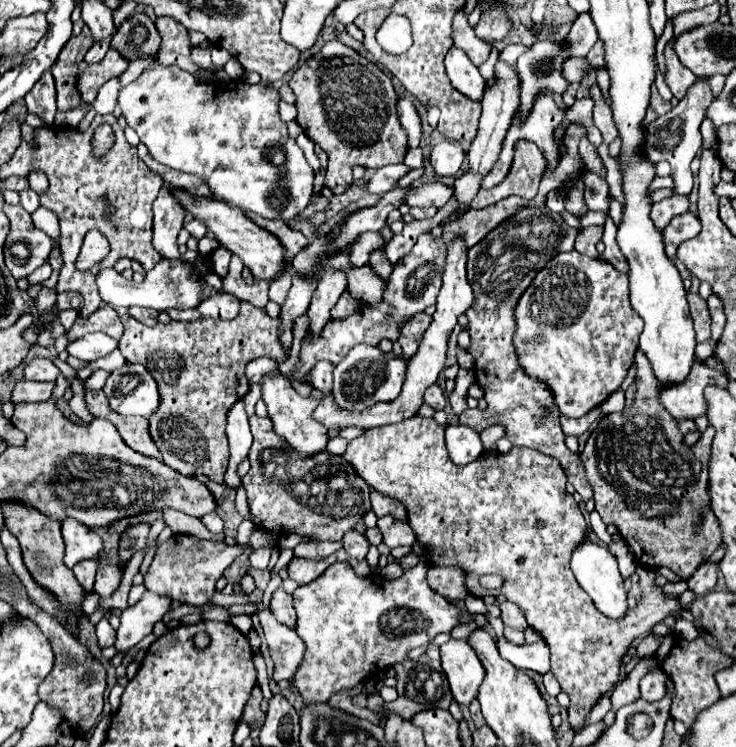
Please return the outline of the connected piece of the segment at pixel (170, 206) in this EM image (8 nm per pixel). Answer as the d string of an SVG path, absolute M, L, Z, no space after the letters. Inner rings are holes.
M163 186L163 188L161 188L161 192L159 192L159 196L157 196L157 200L153 202L153 248L155 248L163 258L179 258L179 260L194 264L197 256L199 256L198 252L194 254L194 259L180 259L181 254L178 251L177 237L179 230L183 228L183 218L185 218L185 210L183 210L183 206L181 206L181 204L179 204L171 194L169 194L169 188L167 188L167 186Z

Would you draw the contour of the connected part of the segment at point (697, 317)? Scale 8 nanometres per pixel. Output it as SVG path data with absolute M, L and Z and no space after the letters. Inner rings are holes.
M689 294L689 308L691 316L695 322L695 332L697 332L697 342L705 342L711 338L711 316L707 312L707 302L699 294Z

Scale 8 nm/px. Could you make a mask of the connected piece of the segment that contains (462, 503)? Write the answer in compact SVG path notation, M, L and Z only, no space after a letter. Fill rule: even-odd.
M417 414L411 420L403 420L393 426L365 430L347 444L343 458L367 484L377 488L381 494L393 496L405 504L409 526L415 530L419 542L429 550L429 564L463 568L467 572L465 584L469 594L481 596L483 588L479 584L479 576L483 574L499 574L503 578L503 586L497 594L517 604L523 610L529 626L535 628L551 648L551 672L559 680L561 690L571 698L569 722L573 730L581 728L587 710L603 694L615 688L619 680L621 658L625 656L631 642L647 634L671 612L681 610L679 594L665 594L663 588L655 584L653 570L641 564L635 572L639 576L643 594L639 604L631 608L627 616L621 620L611 620L595 608L593 600L587 596L587 592L583 592L583 588L579 588L579 582L569 568L571 550L583 542L587 522L575 498L565 490L567 480L563 468L559 468L559 462L551 460L551 456L543 456L543 452L535 452L535 448L511 448L509 454L483 452L479 460L467 466L457 466L451 462L445 446L445 428L439 426L433 418ZM535 520L543 520L545 526L535 530Z

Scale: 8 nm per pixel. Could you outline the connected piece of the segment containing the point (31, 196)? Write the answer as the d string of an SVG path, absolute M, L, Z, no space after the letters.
M29 188L29 190L23 190L21 192L21 206L29 212L29 214L33 214L41 204L39 204L39 196Z

